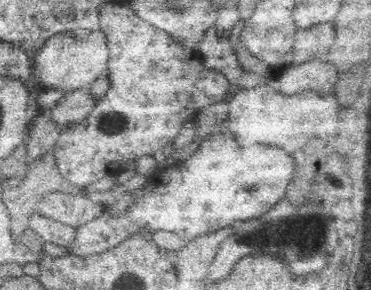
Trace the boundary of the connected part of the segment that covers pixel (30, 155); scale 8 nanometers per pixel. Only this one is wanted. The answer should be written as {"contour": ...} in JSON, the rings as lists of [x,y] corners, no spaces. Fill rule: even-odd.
{"contour":[[[40,111],[28,130],[27,163],[31,164],[56,147],[62,128],[50,118],[49,111]]]}

